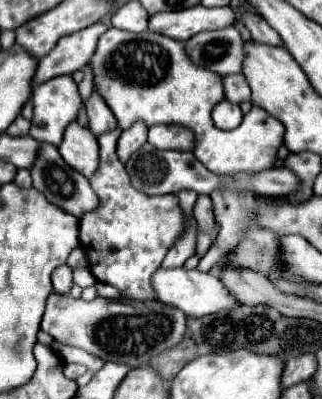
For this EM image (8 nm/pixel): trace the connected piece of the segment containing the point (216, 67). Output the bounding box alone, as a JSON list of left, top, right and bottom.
[185,27,245,77]

